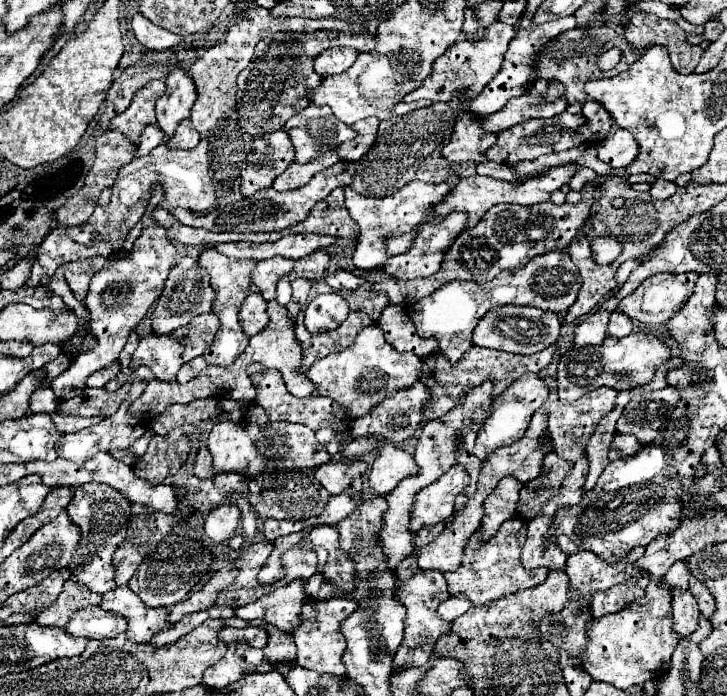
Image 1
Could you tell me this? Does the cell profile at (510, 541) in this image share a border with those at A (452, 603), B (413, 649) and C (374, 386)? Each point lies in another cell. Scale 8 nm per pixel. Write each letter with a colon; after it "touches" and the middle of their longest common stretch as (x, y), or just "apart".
A: touches (464, 596)
B: touches (446, 584)
C: apart

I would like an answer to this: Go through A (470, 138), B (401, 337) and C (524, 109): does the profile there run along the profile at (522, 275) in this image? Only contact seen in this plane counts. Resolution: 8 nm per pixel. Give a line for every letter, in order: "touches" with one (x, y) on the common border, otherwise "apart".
A: apart
B: touches (419, 334)
C: apart

